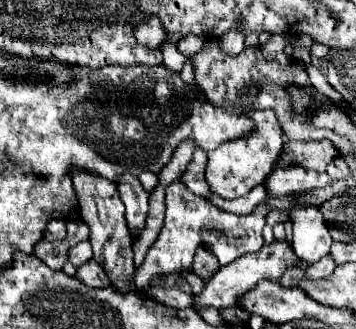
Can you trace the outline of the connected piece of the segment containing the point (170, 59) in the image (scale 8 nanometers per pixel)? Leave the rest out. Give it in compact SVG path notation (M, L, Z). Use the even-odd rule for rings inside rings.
M167 44L167 46L165 46L165 66L167 66L169 70L181 72L185 60L187 60L187 58L177 50L175 44Z

